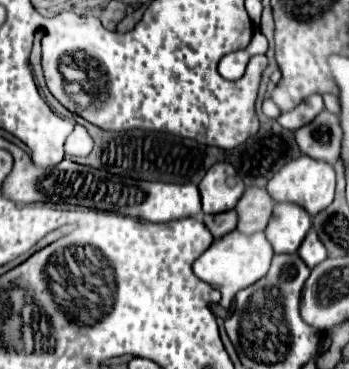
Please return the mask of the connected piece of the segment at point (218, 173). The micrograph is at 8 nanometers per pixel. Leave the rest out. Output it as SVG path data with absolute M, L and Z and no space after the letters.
M228 162L214 164L198 184L204 214L220 214L232 210L244 192L244 184Z

